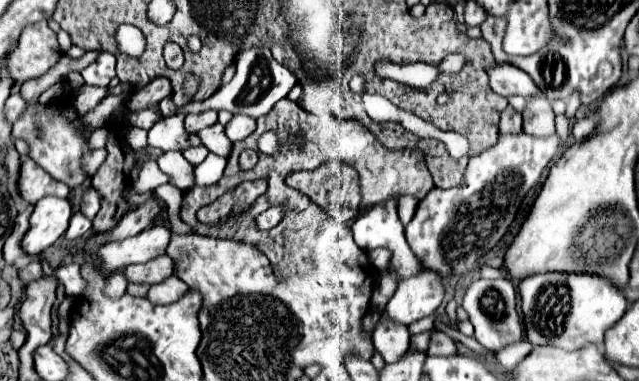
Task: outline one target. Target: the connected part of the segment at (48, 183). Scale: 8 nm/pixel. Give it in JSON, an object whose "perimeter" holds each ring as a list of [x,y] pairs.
{"perimeter":[[[30,157],[24,159],[22,165],[20,165],[16,187],[18,187],[20,199],[26,201],[26,203],[36,203],[38,199],[42,199],[46,195],[54,195],[54,197],[64,199],[64,197],[68,197],[68,191],[70,191],[68,185],[50,177]]]}

